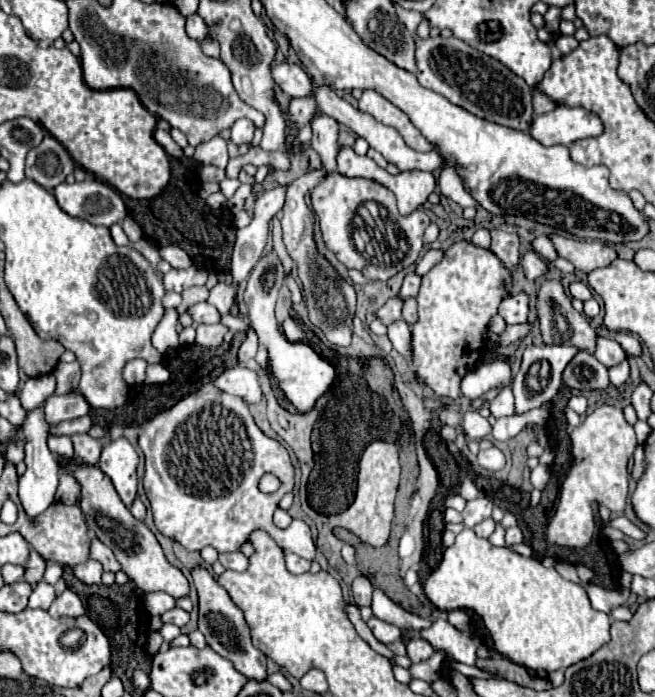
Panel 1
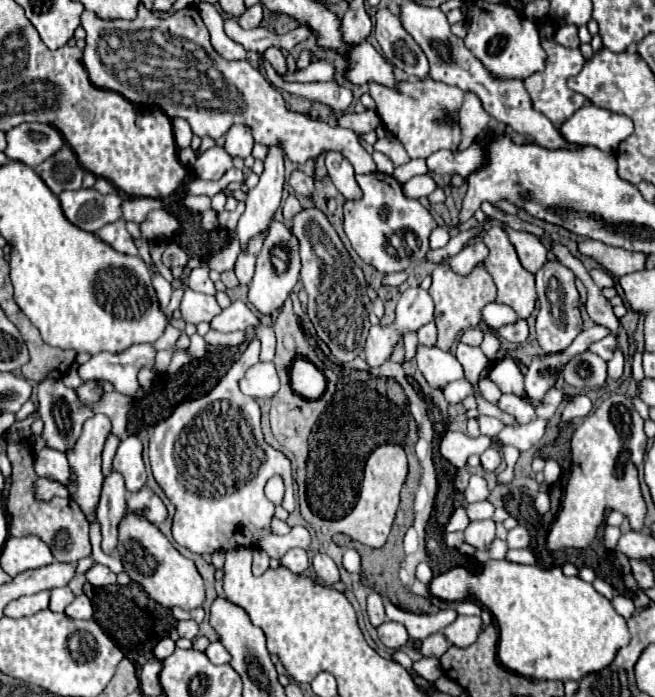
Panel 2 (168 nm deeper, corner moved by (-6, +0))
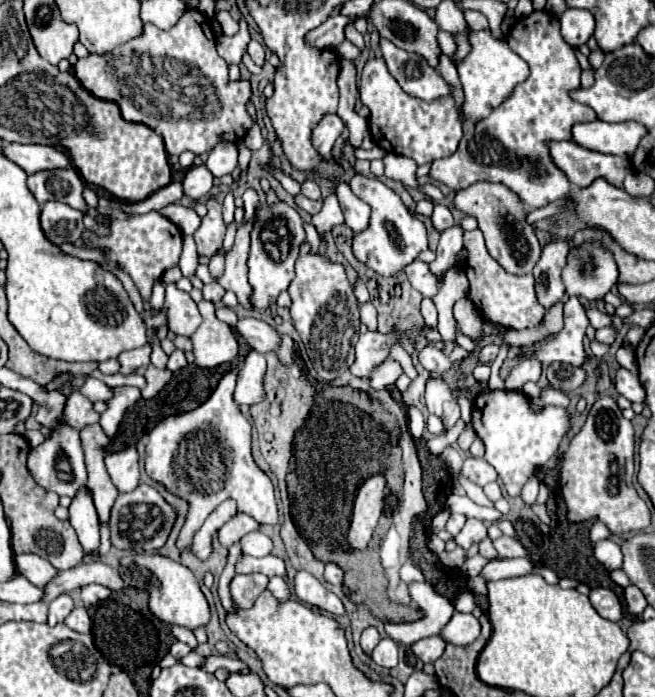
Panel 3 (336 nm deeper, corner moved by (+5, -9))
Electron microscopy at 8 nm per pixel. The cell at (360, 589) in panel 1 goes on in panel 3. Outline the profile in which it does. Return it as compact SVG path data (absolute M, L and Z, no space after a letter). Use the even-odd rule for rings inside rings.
M369 626L369 628L365 628L363 634L361 634L361 648L363 648L367 654L371 654L371 650L377 646L379 640L381 640L381 636L379 636L377 628Z

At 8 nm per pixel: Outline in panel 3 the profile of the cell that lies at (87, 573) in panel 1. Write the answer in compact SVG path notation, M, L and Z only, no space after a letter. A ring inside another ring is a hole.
M89 584L89 586L81 588L81 600L85 606L91 606L99 600L105 600L109 594L111 594L111 590L105 586L99 586L99 584Z

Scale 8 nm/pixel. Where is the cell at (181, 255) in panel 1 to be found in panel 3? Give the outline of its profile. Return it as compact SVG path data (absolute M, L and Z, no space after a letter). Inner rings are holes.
M193 236L183 237L183 254L179 260L179 268L185 278L191 278L195 274L195 268L198 266L199 254Z

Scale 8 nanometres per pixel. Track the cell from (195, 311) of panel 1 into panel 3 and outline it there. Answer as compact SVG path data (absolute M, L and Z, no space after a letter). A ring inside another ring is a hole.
M167 284L165 306L169 310L167 314L169 330L175 332L175 336L193 336L193 332L199 328L203 320L193 298L187 292L177 290L175 284Z

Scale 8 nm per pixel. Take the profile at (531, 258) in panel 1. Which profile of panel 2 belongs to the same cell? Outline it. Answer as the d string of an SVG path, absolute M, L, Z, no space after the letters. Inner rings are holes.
M502 223L502 227L508 233L508 239L514 245L522 267L530 273L536 273L546 263L548 257L548 247L544 245L544 241L528 231L516 231L506 223Z

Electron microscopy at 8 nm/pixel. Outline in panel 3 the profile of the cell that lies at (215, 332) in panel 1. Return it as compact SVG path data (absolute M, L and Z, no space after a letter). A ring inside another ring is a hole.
M239 318L233 328L247 340L247 344L253 350L257 350L261 354L265 354L265 352L269 352L269 350L279 346L279 336L277 336L275 328L271 328L263 320L257 320L257 318Z

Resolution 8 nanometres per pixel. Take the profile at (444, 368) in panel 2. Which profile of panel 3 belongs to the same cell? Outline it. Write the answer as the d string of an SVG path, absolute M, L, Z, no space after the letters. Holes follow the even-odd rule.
M435 374L429 376L427 388L425 388L425 402L429 412L443 418L445 428L451 428L461 416L457 398L453 396L453 390L441 376L435 376Z

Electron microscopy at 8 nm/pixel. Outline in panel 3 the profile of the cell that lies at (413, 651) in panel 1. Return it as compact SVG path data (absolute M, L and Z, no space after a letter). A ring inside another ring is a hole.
M429 636L429 638L423 638L423 640L415 642L411 646L411 650L423 664L431 664L443 654L445 642L441 640L441 636Z

